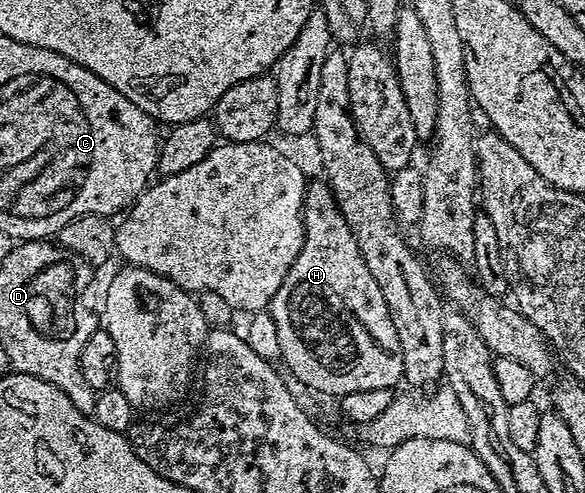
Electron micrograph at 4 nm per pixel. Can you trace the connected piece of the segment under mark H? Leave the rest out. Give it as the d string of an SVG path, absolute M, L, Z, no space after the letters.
M318 178L305 187L303 206L304 240L302 252L291 265L286 280L272 297L270 313L278 329L278 344L283 365L301 382L320 382L324 362L332 360L332 320L344 320L340 308L348 308L374 332L374 336L392 338L397 334L382 288L375 283L362 258L358 242L338 209L327 181Z

